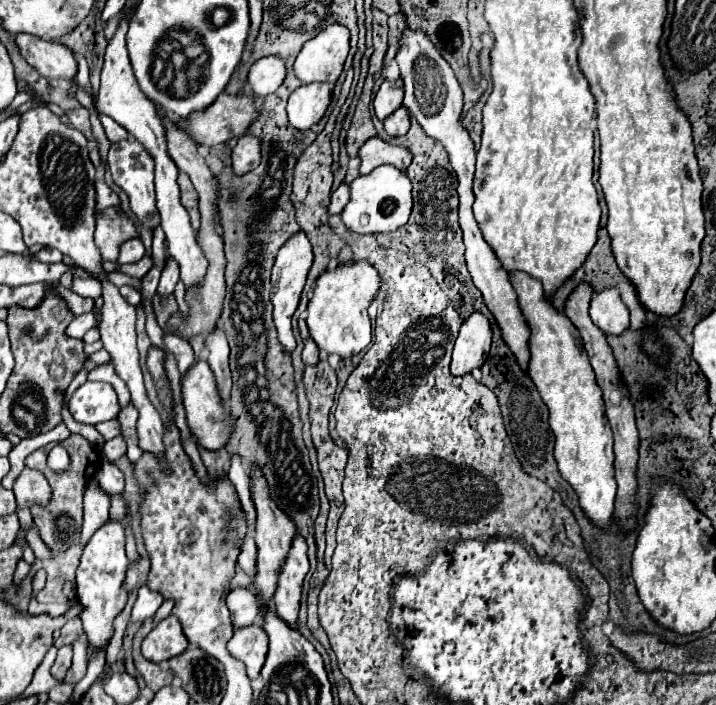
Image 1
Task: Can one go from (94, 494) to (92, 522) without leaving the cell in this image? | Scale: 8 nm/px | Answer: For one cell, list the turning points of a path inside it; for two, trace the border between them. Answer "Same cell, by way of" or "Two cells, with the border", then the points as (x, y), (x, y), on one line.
Same cell, by way of (91, 508)

